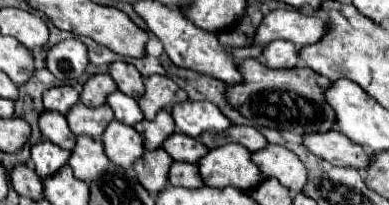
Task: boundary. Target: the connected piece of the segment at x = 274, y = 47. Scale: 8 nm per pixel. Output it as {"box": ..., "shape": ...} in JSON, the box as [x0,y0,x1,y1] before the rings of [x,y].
{"box":[260,41,298,69],"shape":[[[272,41],[264,47],[260,59],[272,69],[290,69],[298,65],[298,49],[290,41]]]}

